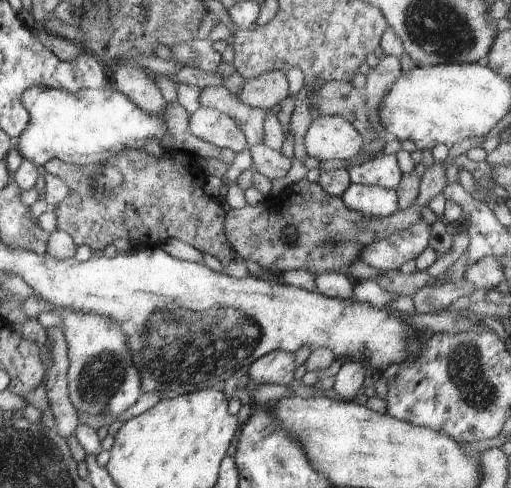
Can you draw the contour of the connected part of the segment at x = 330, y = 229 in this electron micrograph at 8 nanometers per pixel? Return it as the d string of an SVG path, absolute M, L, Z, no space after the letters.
M435 162L425 170L418 189L417 199L406 210L397 210L384 218L369 217L359 212L350 210L340 197L330 196L318 182L309 182L302 179L289 186L275 196L268 194L262 203L256 206L246 206L241 209L231 208L226 212L224 230L230 246L247 261L255 261L262 270L268 271L268 275L280 275L287 270L307 270L318 276L325 272L341 272L349 267L350 263L359 262L359 254L366 245L382 240L384 237L411 227L422 219L421 207L428 205L438 193L441 193L448 184L447 166L443 162Z

